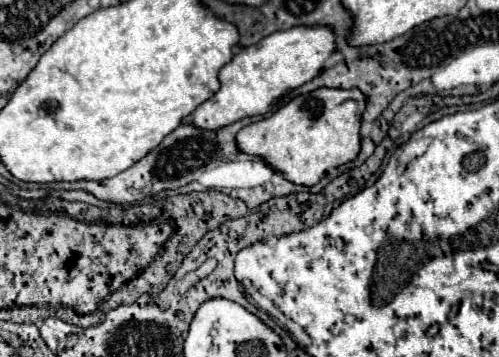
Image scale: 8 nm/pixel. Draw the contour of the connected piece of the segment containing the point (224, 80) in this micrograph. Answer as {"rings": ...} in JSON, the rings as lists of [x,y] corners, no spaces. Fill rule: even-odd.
{"rings":[[[296,26],[296,30],[280,30],[262,38],[256,46],[248,46],[238,52],[218,74],[220,90],[200,104],[190,122],[200,130],[220,130],[242,118],[264,116],[272,110],[274,102],[304,82],[312,80],[324,68],[326,58],[334,52],[332,30],[320,30],[320,26]]]}

